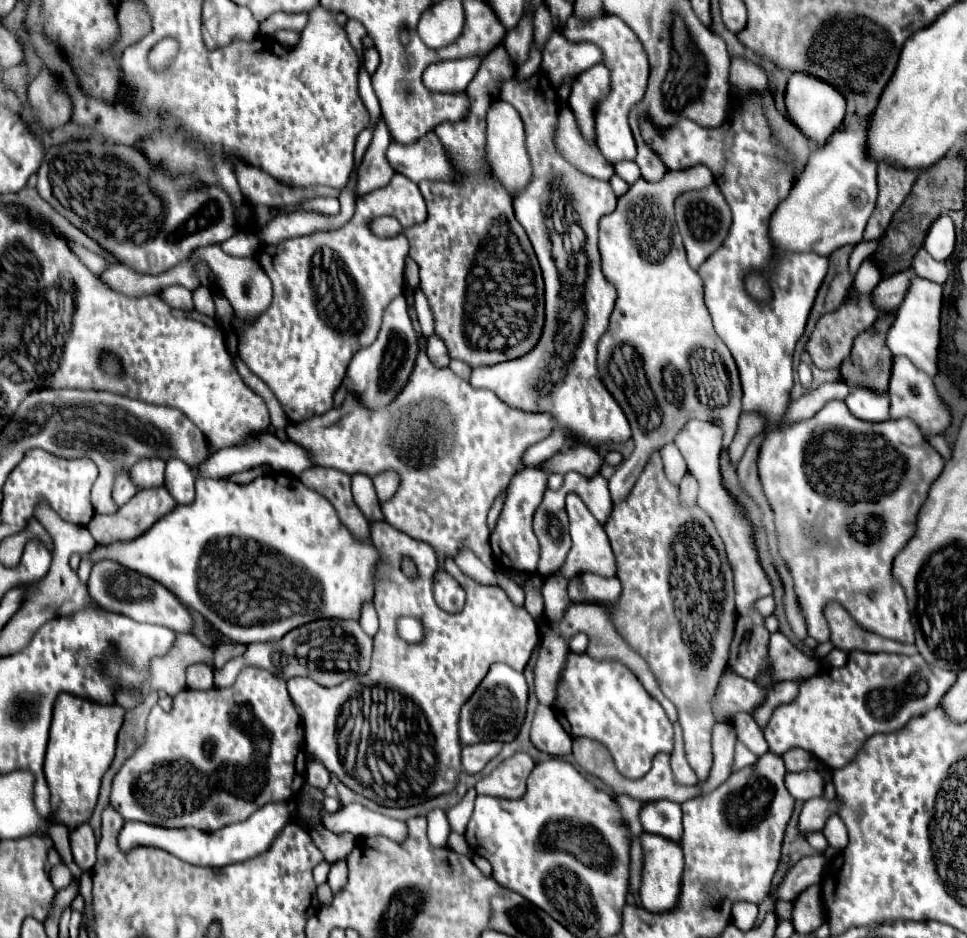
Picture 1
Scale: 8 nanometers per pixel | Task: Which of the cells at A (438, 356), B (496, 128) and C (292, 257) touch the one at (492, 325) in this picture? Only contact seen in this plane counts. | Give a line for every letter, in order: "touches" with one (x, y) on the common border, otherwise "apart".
A: touches (444, 343)
B: touches (486, 160)
C: touches (418, 222)

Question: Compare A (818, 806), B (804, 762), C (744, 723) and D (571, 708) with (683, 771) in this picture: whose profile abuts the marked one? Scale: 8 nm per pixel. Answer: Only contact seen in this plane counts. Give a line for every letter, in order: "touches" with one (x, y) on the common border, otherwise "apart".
A: apart
B: apart
C: apart
D: touches (673, 737)

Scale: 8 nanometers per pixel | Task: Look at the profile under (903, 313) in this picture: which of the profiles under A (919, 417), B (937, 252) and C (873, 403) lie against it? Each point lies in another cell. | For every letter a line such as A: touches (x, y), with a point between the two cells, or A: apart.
A: touches (914, 364)
B: apart
C: apart

